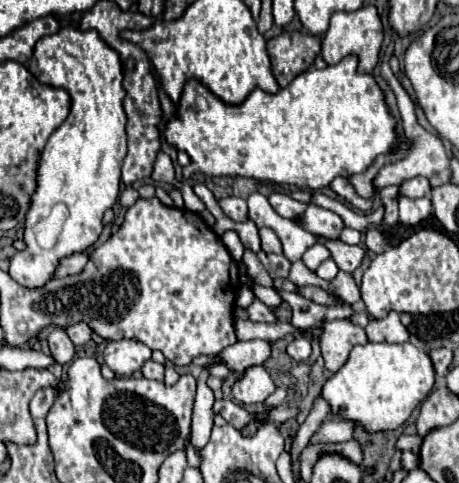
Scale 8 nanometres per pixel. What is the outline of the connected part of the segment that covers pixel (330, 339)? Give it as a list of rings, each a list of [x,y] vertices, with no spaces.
[[[350,318],[326,322],[322,326],[322,336],[320,336],[320,348],[322,348],[326,368],[332,372],[340,370],[348,360],[350,350],[356,344],[366,344],[366,342],[368,338],[364,328],[354,324]]]

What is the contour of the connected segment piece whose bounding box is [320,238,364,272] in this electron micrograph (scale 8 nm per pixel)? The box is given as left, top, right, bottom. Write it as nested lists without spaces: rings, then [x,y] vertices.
[[[320,238],[320,242],[330,250],[332,260],[338,264],[340,270],[354,272],[362,264],[364,250],[360,246],[348,246],[340,240],[326,240],[326,238]]]

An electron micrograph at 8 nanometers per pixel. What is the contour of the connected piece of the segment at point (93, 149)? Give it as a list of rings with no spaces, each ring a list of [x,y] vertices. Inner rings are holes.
[[[72,26],[62,28],[60,32],[52,36],[44,36],[32,54],[32,60],[28,62],[28,70],[42,82],[54,88],[64,88],[70,98],[70,114],[68,118],[52,132],[38,164],[36,172],[36,190],[30,196],[30,208],[26,212],[24,220],[24,242],[26,248],[16,252],[10,260],[10,276],[24,288],[42,288],[46,282],[54,278],[54,272],[62,258],[72,256],[76,252],[88,250],[102,234],[102,216],[108,208],[114,206],[118,192],[120,192],[120,168],[122,160],[126,156],[126,114],[122,108],[124,100],[124,88],[122,88],[122,66],[118,60],[118,54],[106,46],[100,36],[94,30],[78,30]],[[64,202],[70,210],[70,216],[64,222],[64,228],[56,240],[56,246],[52,248],[40,248],[32,226],[38,222],[38,218],[44,218],[50,214],[52,206]]]

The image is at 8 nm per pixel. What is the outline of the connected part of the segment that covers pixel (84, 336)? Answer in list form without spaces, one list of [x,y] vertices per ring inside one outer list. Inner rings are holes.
[[[78,322],[78,324],[68,326],[68,336],[70,336],[70,340],[72,340],[76,346],[86,344],[86,342],[90,340],[90,334],[92,334],[92,330],[90,330],[90,326],[84,324],[84,322]]]

